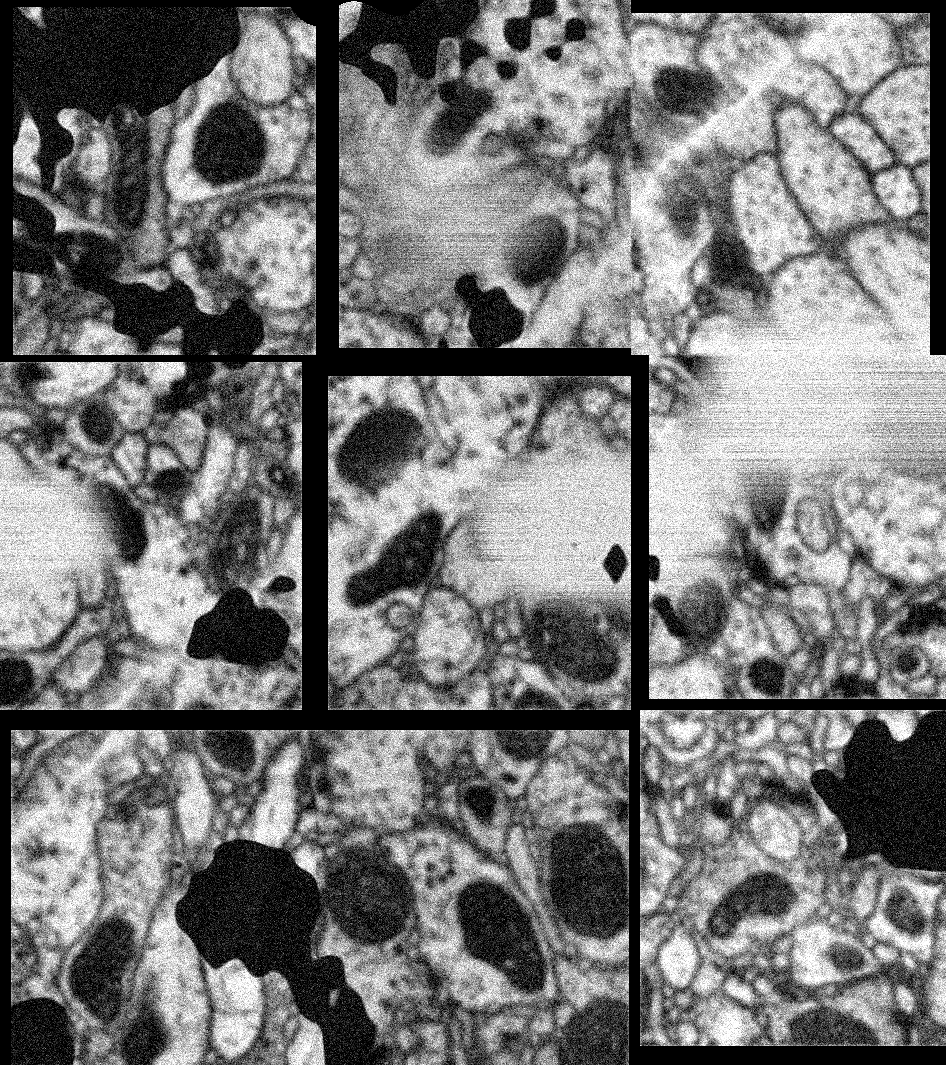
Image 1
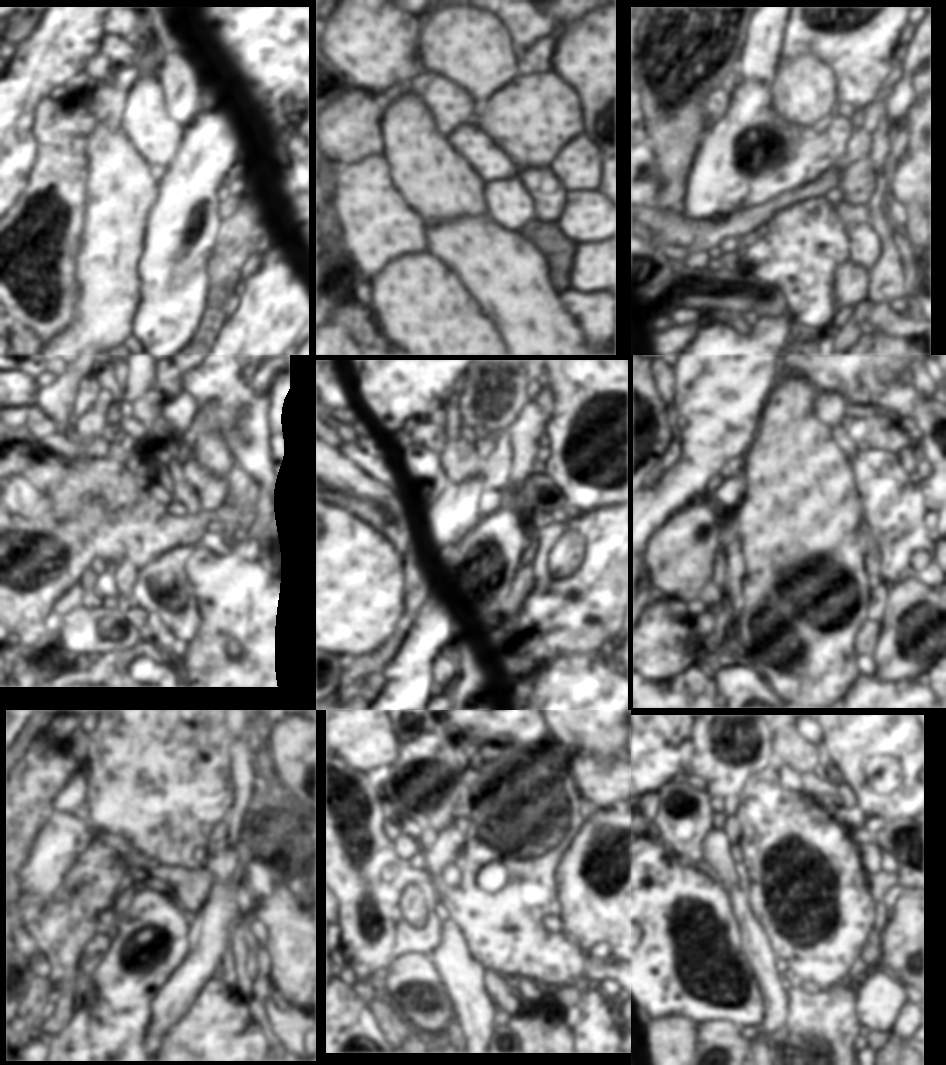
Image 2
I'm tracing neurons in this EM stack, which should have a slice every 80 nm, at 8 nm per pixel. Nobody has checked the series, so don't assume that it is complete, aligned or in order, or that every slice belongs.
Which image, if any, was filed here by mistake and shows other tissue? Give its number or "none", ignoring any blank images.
none

